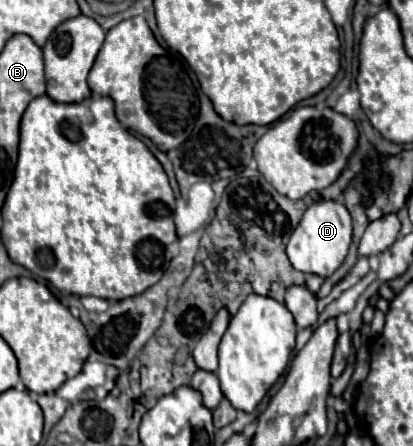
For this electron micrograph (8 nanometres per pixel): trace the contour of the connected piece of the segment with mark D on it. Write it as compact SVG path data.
M332 199L314 201L302 215L298 227L292 231L286 253L290 263L302 273L316 273L320 277L332 275L344 261L352 241L352 219L344 203Z

